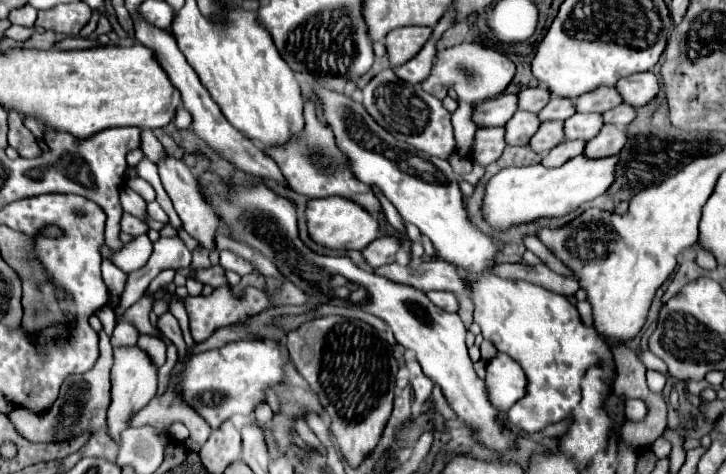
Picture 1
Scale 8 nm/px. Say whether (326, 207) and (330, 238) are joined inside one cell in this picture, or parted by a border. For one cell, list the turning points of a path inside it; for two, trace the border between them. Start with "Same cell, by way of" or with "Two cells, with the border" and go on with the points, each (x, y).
Same cell, by way of (328, 239)

